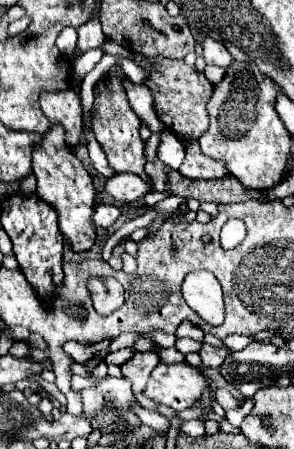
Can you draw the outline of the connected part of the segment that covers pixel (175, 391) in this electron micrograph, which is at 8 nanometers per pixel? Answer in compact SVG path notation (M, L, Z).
M187 361L171 365L159 363L153 369L145 395L175 411L183 411L193 407L207 387L209 379L199 367L193 367Z

